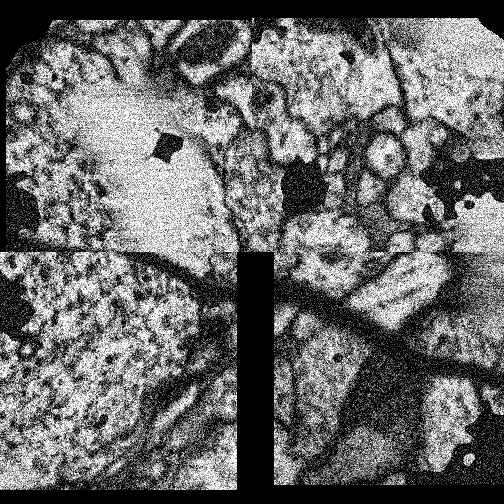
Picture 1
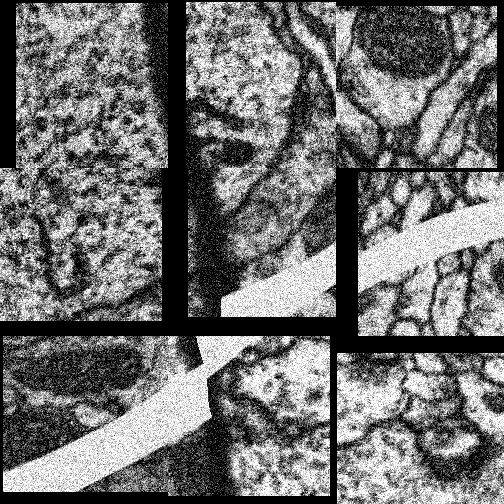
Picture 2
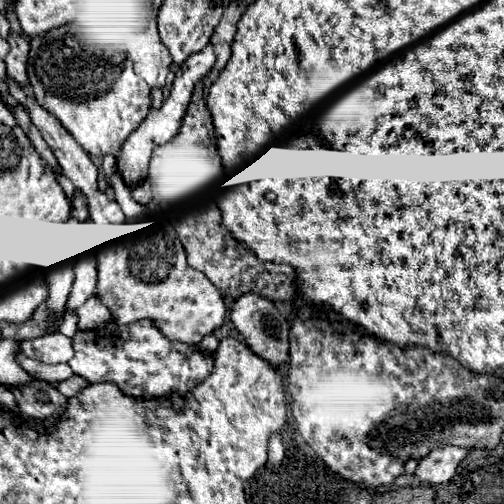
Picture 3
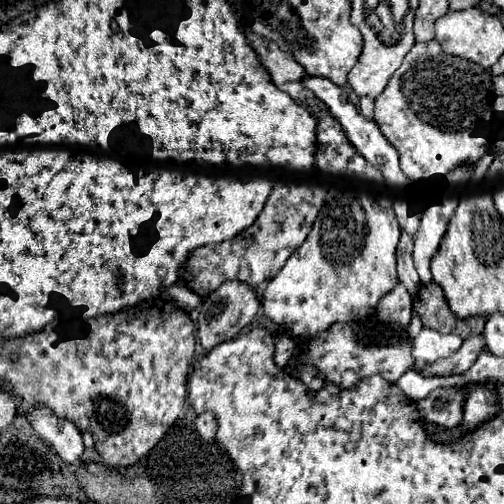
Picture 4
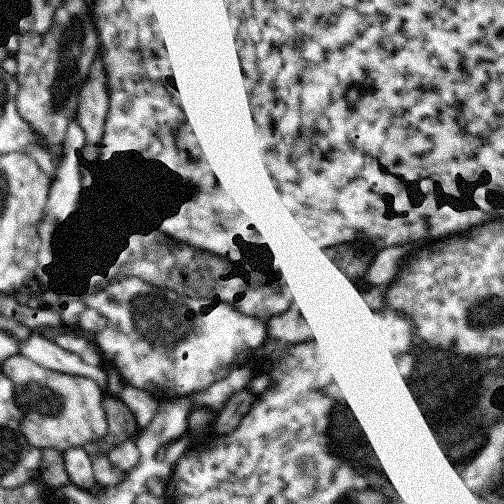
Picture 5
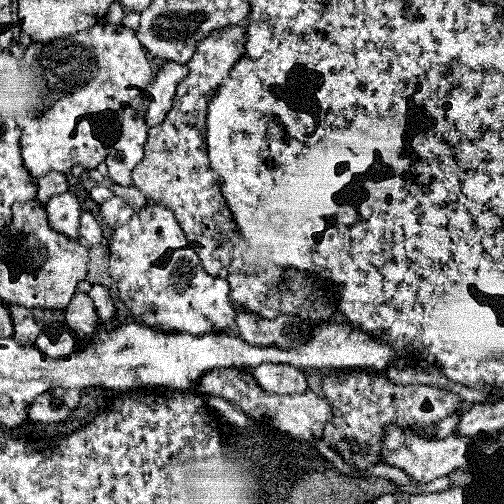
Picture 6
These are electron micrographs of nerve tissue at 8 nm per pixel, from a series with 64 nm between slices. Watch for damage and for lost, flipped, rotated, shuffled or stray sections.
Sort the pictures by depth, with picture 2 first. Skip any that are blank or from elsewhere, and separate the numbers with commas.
2, 3, 4, 5, 6, 1

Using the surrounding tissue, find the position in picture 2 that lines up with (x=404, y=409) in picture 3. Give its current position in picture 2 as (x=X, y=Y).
(x=117, y=356)

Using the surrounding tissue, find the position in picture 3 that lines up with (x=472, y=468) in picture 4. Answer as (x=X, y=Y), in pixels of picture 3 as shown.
(x=13, y=452)

